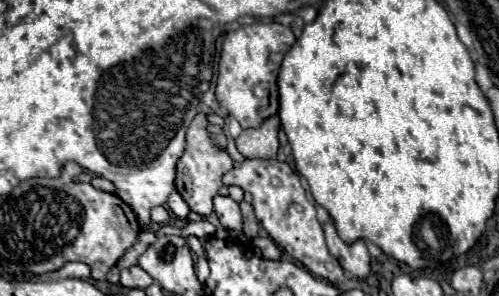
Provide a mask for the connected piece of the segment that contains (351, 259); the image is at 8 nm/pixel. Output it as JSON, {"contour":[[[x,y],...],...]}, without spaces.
{"contour":[[[328,222],[324,226],[324,234],[326,234],[328,250],[340,262],[340,266],[346,272],[350,272],[352,276],[356,276],[358,280],[366,280],[366,276],[370,274],[370,254],[366,250],[366,244],[362,240],[358,240],[354,244],[346,244],[338,236],[332,222]]]}

